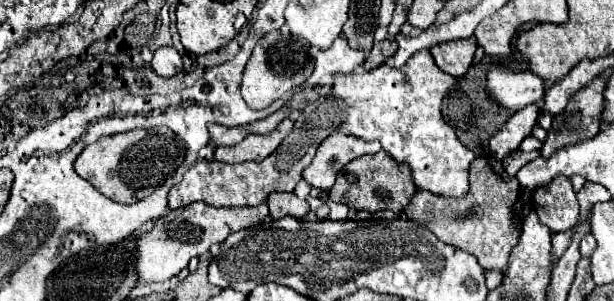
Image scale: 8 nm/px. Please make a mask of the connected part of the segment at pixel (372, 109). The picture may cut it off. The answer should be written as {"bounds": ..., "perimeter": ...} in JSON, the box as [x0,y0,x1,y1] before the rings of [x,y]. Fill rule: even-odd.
{"bounds":[169,49,477,209],"perimeter":[[[425,49],[411,55],[401,69],[383,63],[381,67],[361,75],[335,75],[333,91],[301,111],[295,121],[301,123],[301,127],[295,127],[293,135],[289,135],[277,151],[263,161],[195,163],[187,169],[183,181],[169,191],[169,209],[179,209],[195,201],[205,201],[217,207],[259,205],[273,191],[289,193],[301,181],[301,171],[315,157],[319,143],[335,131],[365,141],[379,141],[397,163],[411,167],[417,189],[463,199],[469,193],[469,167],[477,155],[461,145],[455,131],[443,121],[441,101],[453,87],[455,77],[441,71]]]}

